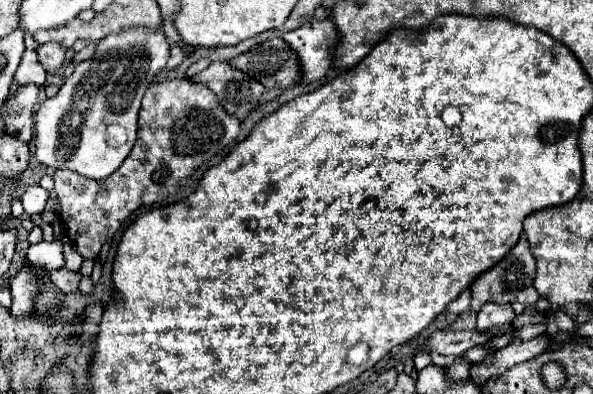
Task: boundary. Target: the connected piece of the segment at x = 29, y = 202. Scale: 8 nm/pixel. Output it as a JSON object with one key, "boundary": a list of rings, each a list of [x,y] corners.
{"boundary":[[[30,186],[22,194],[22,204],[24,204],[24,210],[26,210],[28,216],[44,212],[46,200],[48,200],[48,192],[44,188],[40,188],[40,186]]]}

